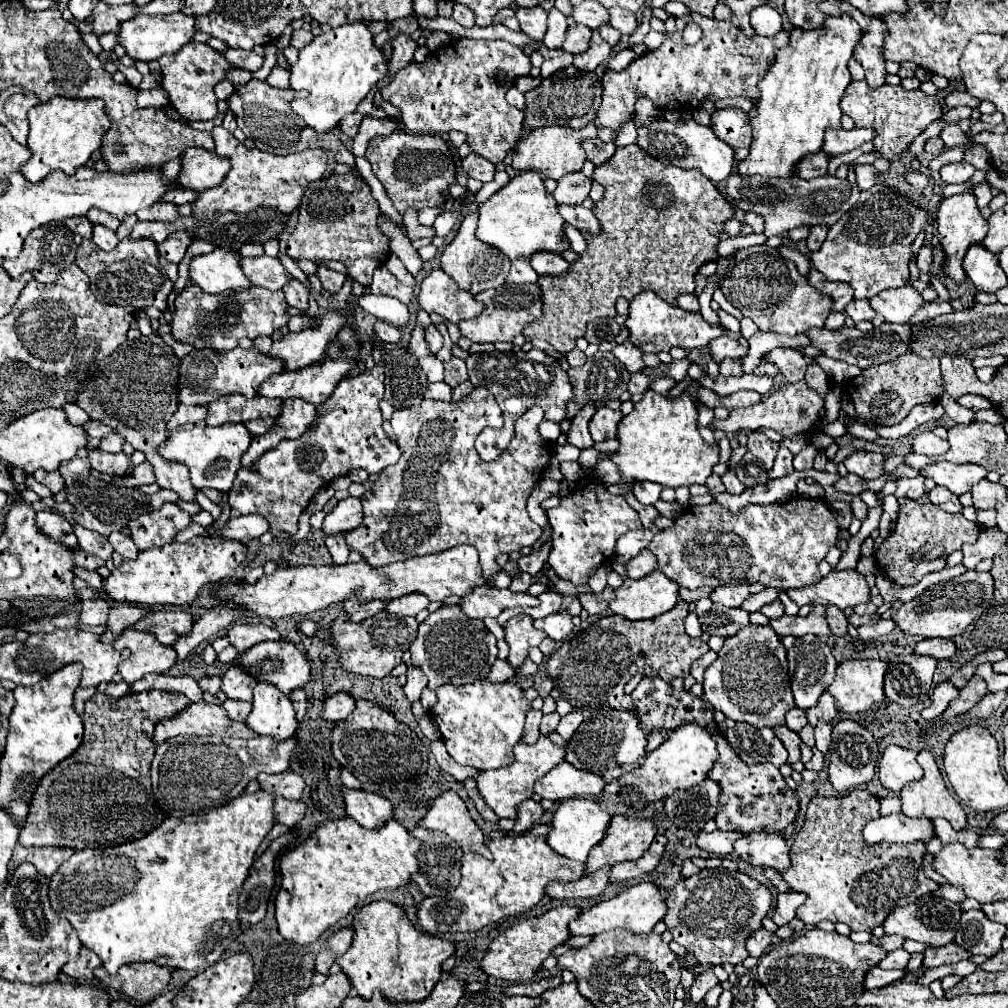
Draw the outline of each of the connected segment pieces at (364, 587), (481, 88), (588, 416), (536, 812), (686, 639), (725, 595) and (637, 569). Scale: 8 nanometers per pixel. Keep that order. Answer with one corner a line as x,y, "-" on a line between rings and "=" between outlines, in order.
456,546
452,550
440,552
440,554
430,554
430,556
422,556
422,558
410,558
404,562
394,562
390,566
382,566
382,568
372,568
372,566
364,566
364,560
356,562
356,564
342,564
342,566
288,566
286,570
276,570
270,576
262,576
256,584
228,584
222,586
220,590
216,590
216,594
224,600
224,604
238,604
240,608
246,608
250,612
254,612
256,616
264,618
268,616
270,620
278,620
284,616
292,616
292,614
308,614
320,608
326,608
328,604
346,600
352,592
360,594
362,602
370,602
370,600
392,600
410,592
422,592
426,594
430,600
446,600
448,596
456,594
456,596
466,596
470,594
476,586
486,586
486,578
482,574
482,566
478,560
478,552
472,546
=
452,40
444,48
430,52
422,64
410,62
402,68
392,84
382,88
382,98
392,106
400,108
402,122
410,132
420,134
442,134
450,130
460,130
468,134
468,144
472,150
486,160
498,164
504,160
506,152
512,150
522,136
524,112
508,106
504,100
506,90
514,84
516,76
526,76
530,72
530,58
514,44
506,40
=
586,404
586,406
572,418
572,430
568,432
568,442
574,444
574,446
580,448
580,450
594,446
592,436
590,436
590,430
588,430
588,424
590,424
594,412
596,412
596,408
594,408
592,404
=
524,800
524,802
520,802
514,832
516,832
516,834
522,834
522,832
530,830
534,824
538,824
538,820
540,820
542,814
544,814
544,808
540,806
540,802
534,802
534,800
=
678,600
670,612
652,620
632,622
616,614
604,616
566,640
546,660
546,674
554,682
554,688
560,690
560,696
568,700
576,710
582,710
586,716
602,706
634,714
636,706
624,692
624,686
634,674
660,676
666,682
672,678
686,678
690,674
692,662
710,650
706,642
694,640
684,632
686,616
688,602
684,600
=
740,584
740,586
734,586
734,588
728,588
728,586
720,586
712,592
710,600
712,602
718,602
726,608
738,608
742,606
742,602
750,596
750,586
746,584
=
648,548
640,550
640,554
638,554
638,556
634,556
634,558
632,558
632,560
626,564
628,576
630,576
630,578
634,578
634,580
644,578
646,574
654,572
656,568
658,568
656,556
654,556
654,554
652,554

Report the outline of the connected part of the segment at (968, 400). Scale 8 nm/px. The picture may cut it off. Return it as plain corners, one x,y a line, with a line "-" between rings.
968,394
968,396
962,396
962,398
958,398
958,402
960,402
962,406
966,406
966,408
974,410
974,412
992,408
992,406
986,402
986,398
982,398
982,396
976,396
976,394

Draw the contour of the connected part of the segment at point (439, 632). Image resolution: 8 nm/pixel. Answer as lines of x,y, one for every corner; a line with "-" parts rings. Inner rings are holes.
448,604
432,612
420,624
418,636
410,646
410,662
428,676
428,688
436,690
444,684
468,684
488,678
492,664
496,662
496,652
496,638
488,632
484,622
468,618
458,604

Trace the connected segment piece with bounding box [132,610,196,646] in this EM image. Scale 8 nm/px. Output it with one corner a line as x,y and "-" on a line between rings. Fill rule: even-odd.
158,610
158,612
150,612
148,618
140,620
140,624
132,628
152,632
162,644
174,646
180,636
188,636
192,632
194,620
196,618
184,610

